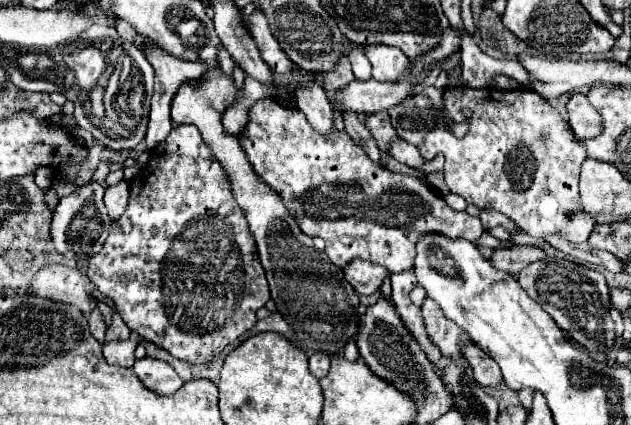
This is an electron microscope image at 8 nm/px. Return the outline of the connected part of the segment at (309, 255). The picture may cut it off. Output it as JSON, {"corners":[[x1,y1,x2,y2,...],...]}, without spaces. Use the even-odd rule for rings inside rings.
{"corners":[[207,69,199,79,183,81,179,91,173,97,171,103,171,115,177,125,189,123,195,125,203,137,203,141,209,145,211,153,217,157,221,167,225,169,233,197,237,205,241,205,245,219,249,223,251,235,257,243,257,253,261,259,261,265,267,273,267,281,271,287,271,299,277,305,277,311,285,315,283,319,289,323,289,327,295,331,297,341,303,345,309,345,313,351,327,353,329,357,343,357,345,345,355,337,357,325,359,325,359,293,351,287,351,283,343,277,343,271,329,261,325,253,319,253,313,247,313,241,299,229,297,221,285,207,281,195,271,189,255,171,253,165,247,159,245,149,241,147,241,141,237,141,237,135,229,135,221,123,221,117,225,109,235,101,237,89,231,77,227,77,221,69],[307,297,333,297,329,305,309,305]]}

